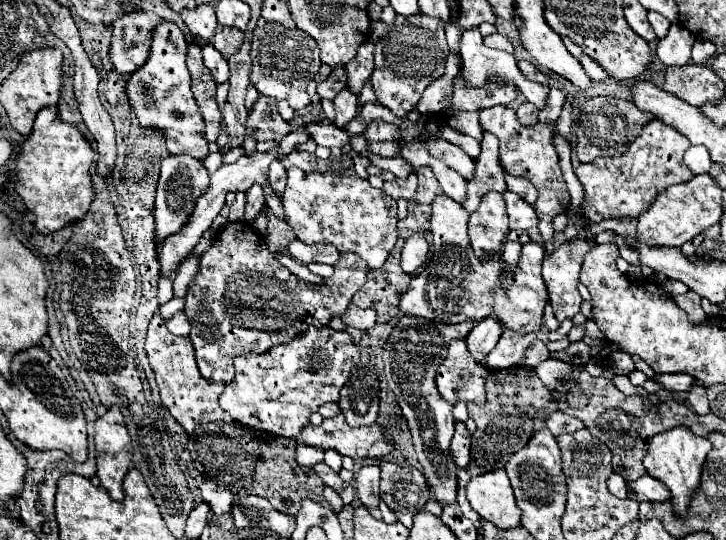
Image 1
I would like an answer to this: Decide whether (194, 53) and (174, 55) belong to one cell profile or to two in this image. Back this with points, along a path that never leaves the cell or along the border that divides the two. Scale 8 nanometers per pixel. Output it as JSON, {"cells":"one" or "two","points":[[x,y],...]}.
{"cells":"two","points":[[187,44],[186,65],[191,75],[191,88],[194,97],[196,98],[198,105],[200,106],[202,117],[205,121],[205,132]]}

